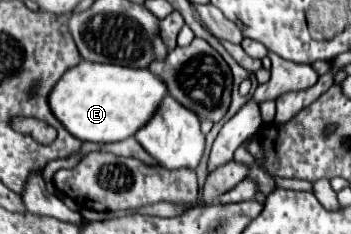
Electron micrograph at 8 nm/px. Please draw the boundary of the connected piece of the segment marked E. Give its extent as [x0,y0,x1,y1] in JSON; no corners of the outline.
[49,60,167,142]

